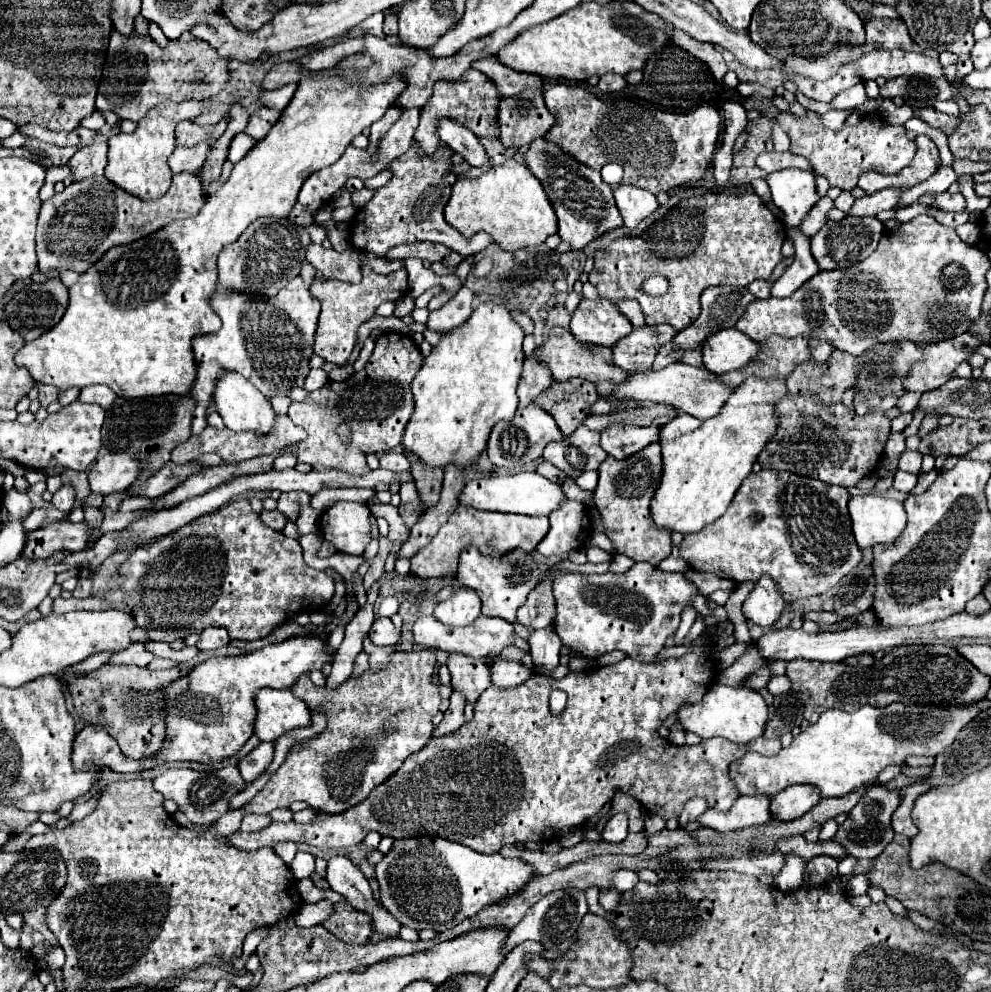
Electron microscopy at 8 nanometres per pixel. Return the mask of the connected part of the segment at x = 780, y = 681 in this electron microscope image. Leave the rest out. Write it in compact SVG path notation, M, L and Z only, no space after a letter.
M774 676L774 678L770 678L770 682L768 682L768 690L770 690L770 694L774 694L774 696L788 692L790 686L792 686L792 684L790 684L790 680L788 680L786 676Z

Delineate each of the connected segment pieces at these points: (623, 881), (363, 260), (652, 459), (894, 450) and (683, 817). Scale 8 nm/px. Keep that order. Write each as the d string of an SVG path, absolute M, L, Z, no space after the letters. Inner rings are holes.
M614 868L614 870L610 870L610 876L612 876L612 886L610 888L618 890L618 892L626 892L626 890L630 890L638 884L636 872L628 870L628 868Z
M362 254L360 256L360 266L370 266L376 274L388 274L388 272L404 268L404 260L386 260L386 258Z
M654 442L624 460L616 460L614 456L608 456L600 464L598 474L600 478L594 492L594 502L604 520L606 536L612 540L616 552L632 558L634 562L648 562L652 566L658 566L664 558L670 556L670 548L672 548L672 540L670 540L672 532L668 528L656 526L650 512L650 502L662 478L660 444Z
M892 432L890 434L890 440L886 444L886 456L892 460L892 470L890 470L890 476L898 470L898 456L906 450L904 446L904 436L902 432Z
M694 796L694 798L690 798L686 804L684 804L684 808L682 808L682 812L680 812L680 826L682 824L686 824L686 822L692 822L692 820L696 820L702 812L706 812L706 808L708 808L708 804L706 804L706 800L704 798L700 798L700 796Z

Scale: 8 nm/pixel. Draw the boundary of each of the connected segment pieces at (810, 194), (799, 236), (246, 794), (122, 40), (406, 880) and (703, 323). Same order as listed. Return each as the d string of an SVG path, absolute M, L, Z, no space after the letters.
M784 168L766 176L772 190L772 202L784 212L784 222L788 228L800 224L806 212L818 202L816 180L810 170Z
M798 228L788 230L788 238L794 242L796 254L794 254L794 262L774 282L774 286L772 286L772 296L774 298L792 296L806 280L810 280L812 276L816 276L820 272L818 264L810 256L810 242L808 242L808 238Z
M270 772L264 774L264 776L260 778L260 782L256 782L254 786L250 786L250 788L246 788L246 790L233 795L230 798L230 809L237 809L246 804L246 802L248 802L248 800L250 800L250 798L252 798L252 796L254 796L254 794L264 786L264 784L266 784L266 778L270 778L270 776L272 776Z
M112 30L96 108L116 112L120 120L128 118L138 122L154 104L166 100L208 100L226 88L232 74L228 68L230 62L232 58L220 58L208 42L194 38L188 32L176 40L168 40L168 46L160 48L148 34L120 34Z
M432 836L394 840L392 850L376 864L382 906L402 926L414 930L432 928L434 932L450 930L484 906L508 898L532 876L532 868L520 858L504 858L502 854L486 856Z
M718 286L718 288L706 288L702 292L702 312L700 316L680 330L674 336L674 346L680 350L686 348L696 348L706 340L706 336L730 328L738 322L738 318L744 314L746 306L754 302L756 296L748 292L748 288L738 288L738 286Z

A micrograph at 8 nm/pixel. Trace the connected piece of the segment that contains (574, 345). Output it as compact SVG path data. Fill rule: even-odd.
M554 326L548 332L548 340L540 348L536 348L536 356L542 362L546 362L546 366L554 374L554 380L568 380L568 378L574 378L574 376L580 376L580 378L584 378L592 384L596 384L600 380L614 380L614 382L626 380L626 372L618 366L612 366L610 348L596 346L596 344L580 344L572 336L572 332L568 328L562 328L562 326Z

